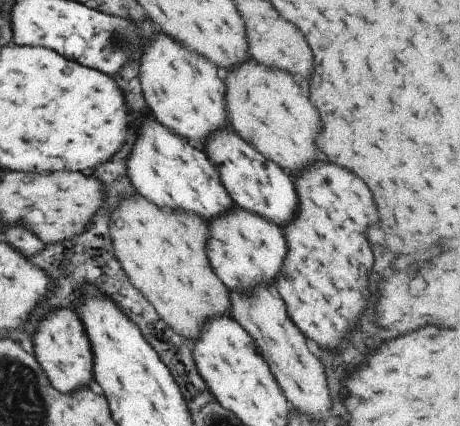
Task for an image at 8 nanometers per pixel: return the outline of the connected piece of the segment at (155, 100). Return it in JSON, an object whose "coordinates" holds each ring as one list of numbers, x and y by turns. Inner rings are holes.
{"coordinates":[[159,28,141,58,139,78,155,119,189,143,197,141,203,145,215,133,215,127,225,123,225,83,219,79,217,67,189,53]]}

